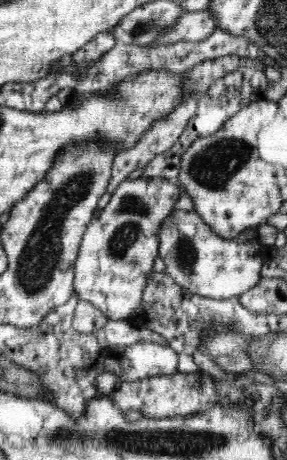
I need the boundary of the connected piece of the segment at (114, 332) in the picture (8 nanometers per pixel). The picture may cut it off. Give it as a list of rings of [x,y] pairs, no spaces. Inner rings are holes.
[[[109,320],[105,327],[94,334],[93,338],[104,348],[124,347],[139,343],[139,341],[168,345],[167,340],[161,334],[149,329],[136,328],[127,320]]]

